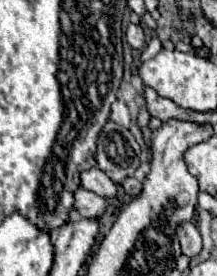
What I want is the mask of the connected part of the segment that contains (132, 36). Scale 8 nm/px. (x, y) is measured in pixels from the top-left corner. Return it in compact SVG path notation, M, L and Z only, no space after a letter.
M130 23L128 29L126 29L126 39L128 39L132 49L144 49L144 45L146 45L146 35L144 35L140 25Z

